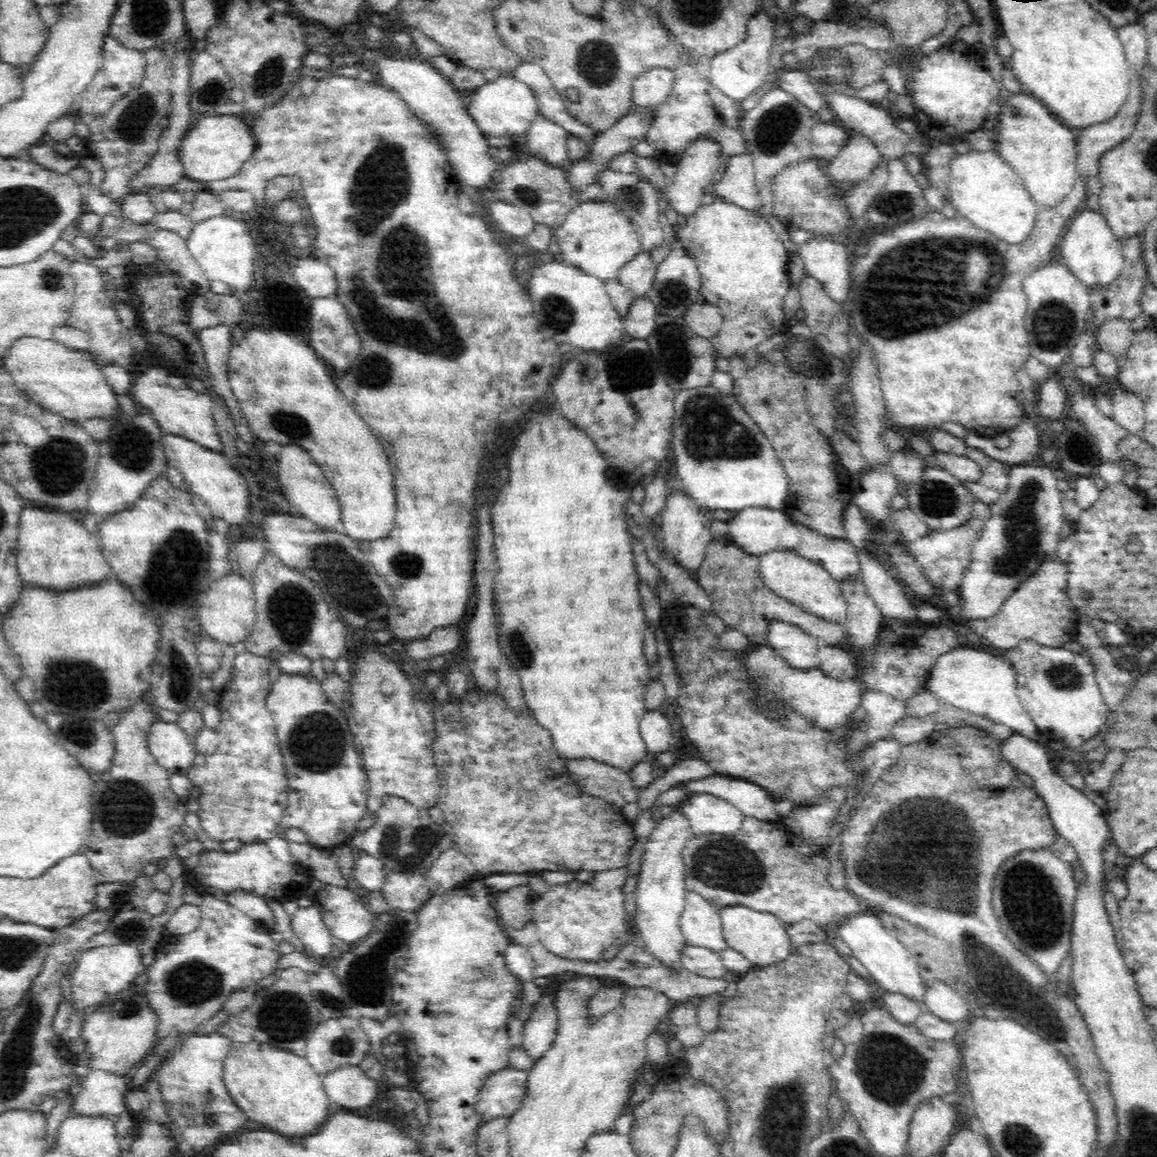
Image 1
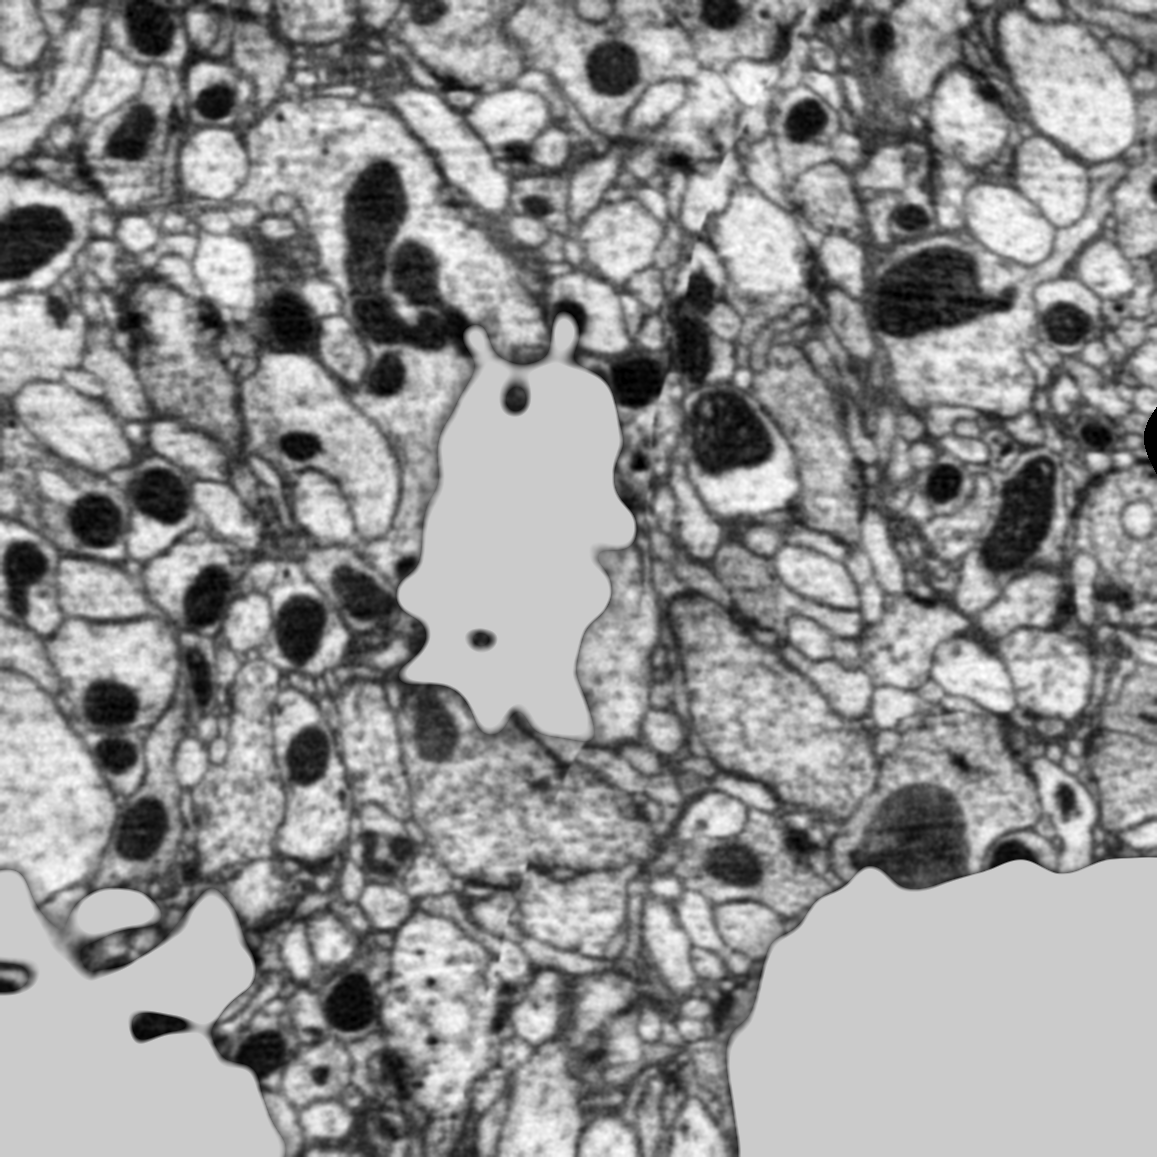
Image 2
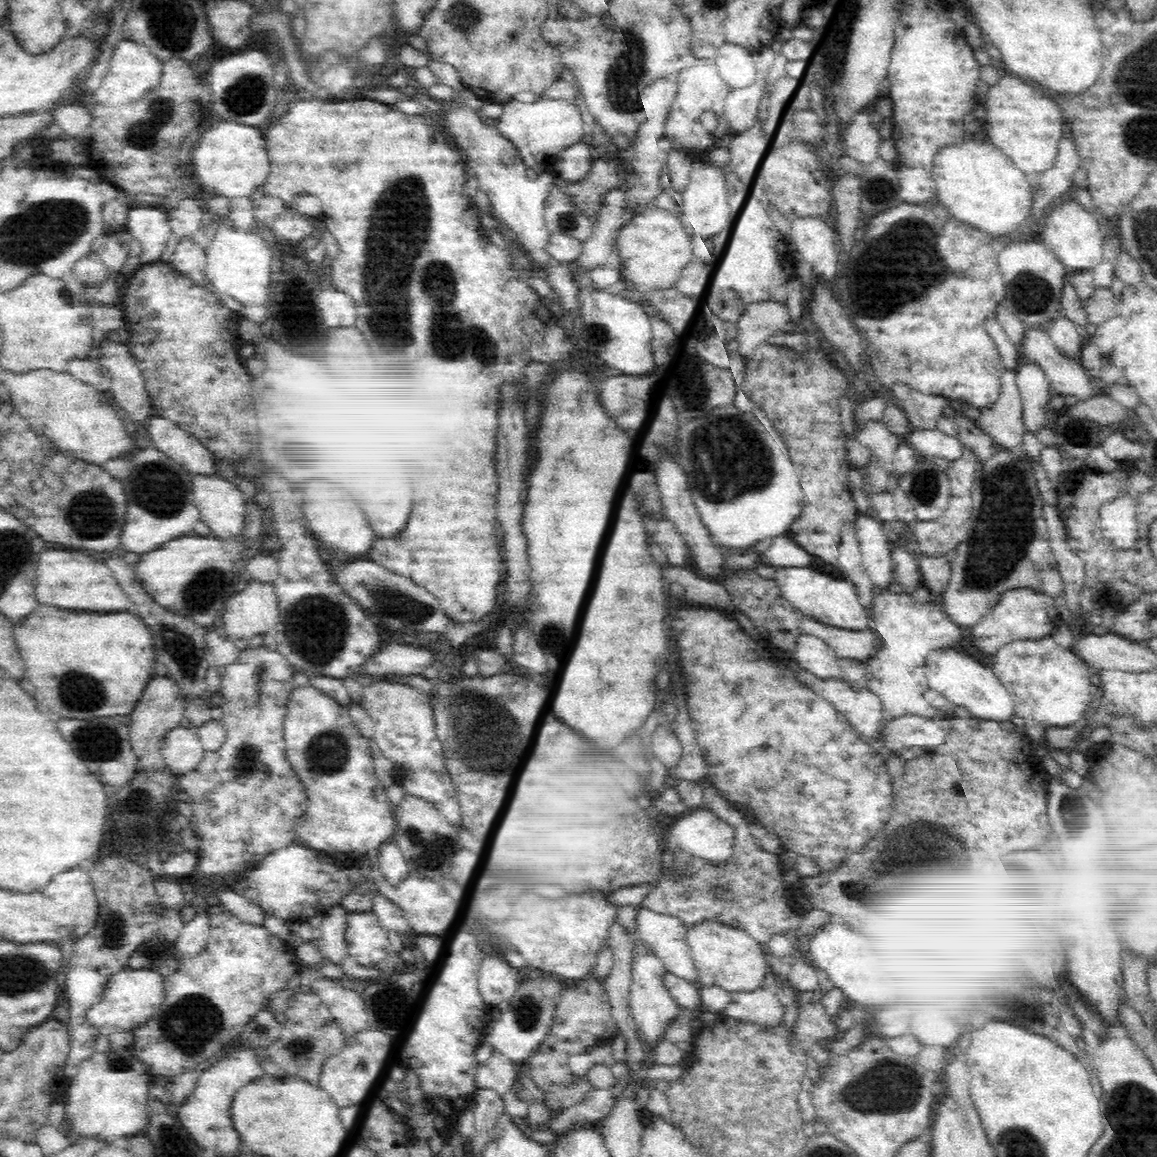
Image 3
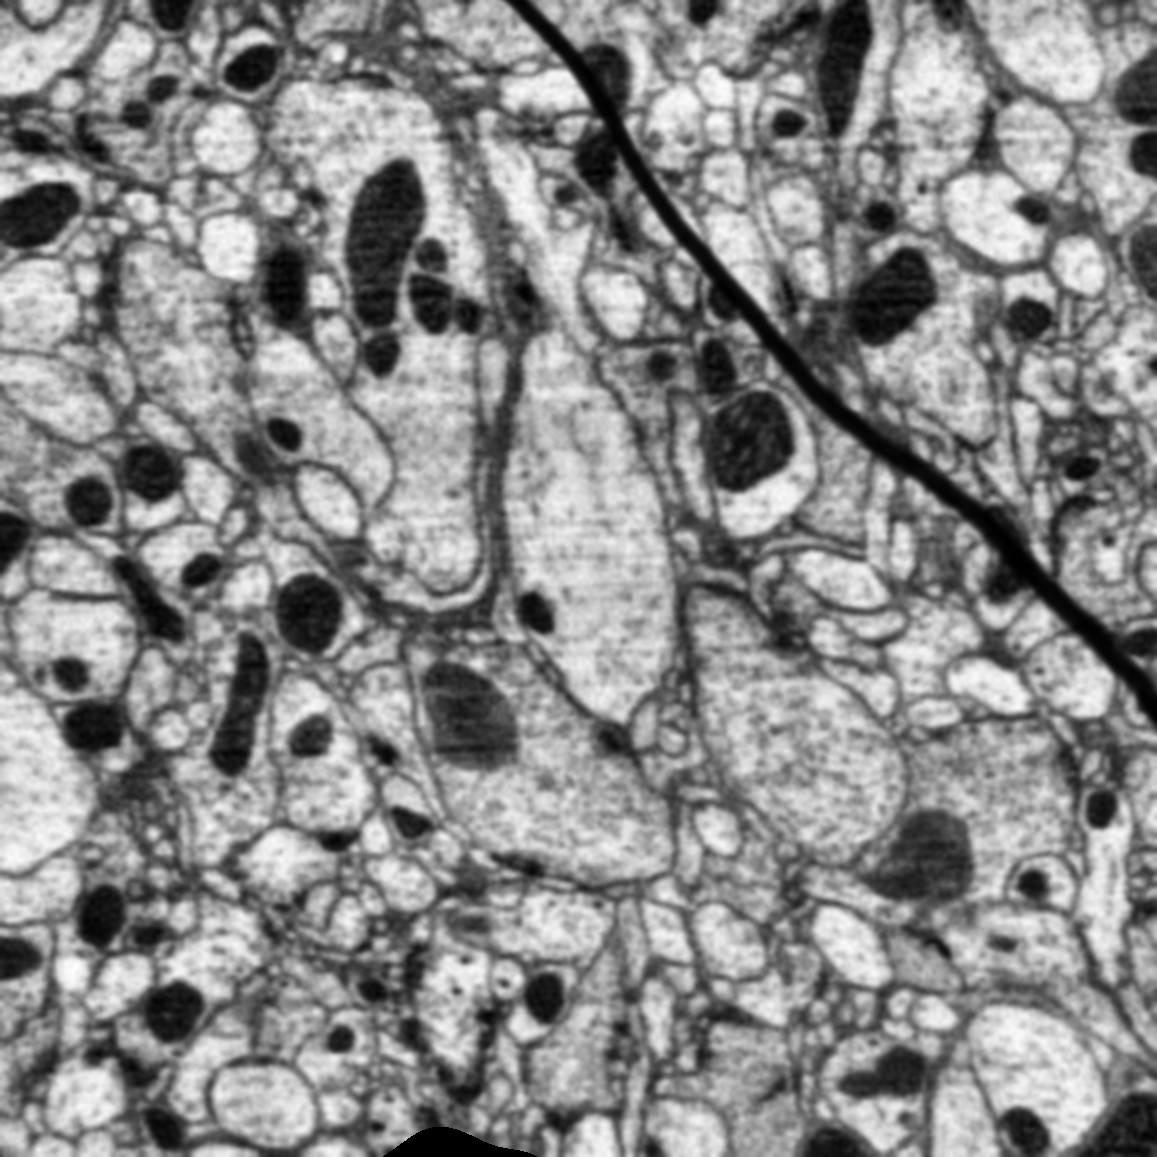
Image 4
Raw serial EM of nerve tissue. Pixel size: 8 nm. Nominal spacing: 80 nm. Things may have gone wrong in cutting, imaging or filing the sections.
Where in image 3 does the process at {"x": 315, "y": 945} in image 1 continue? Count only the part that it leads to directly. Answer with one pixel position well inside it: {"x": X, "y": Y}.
{"x": 333, "y": 940}

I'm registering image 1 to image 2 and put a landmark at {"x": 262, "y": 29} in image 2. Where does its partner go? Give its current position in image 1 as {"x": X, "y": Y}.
{"x": 265, "y": 13}

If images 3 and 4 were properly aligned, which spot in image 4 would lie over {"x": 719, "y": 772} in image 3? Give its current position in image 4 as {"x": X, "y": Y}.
{"x": 726, "y": 760}

